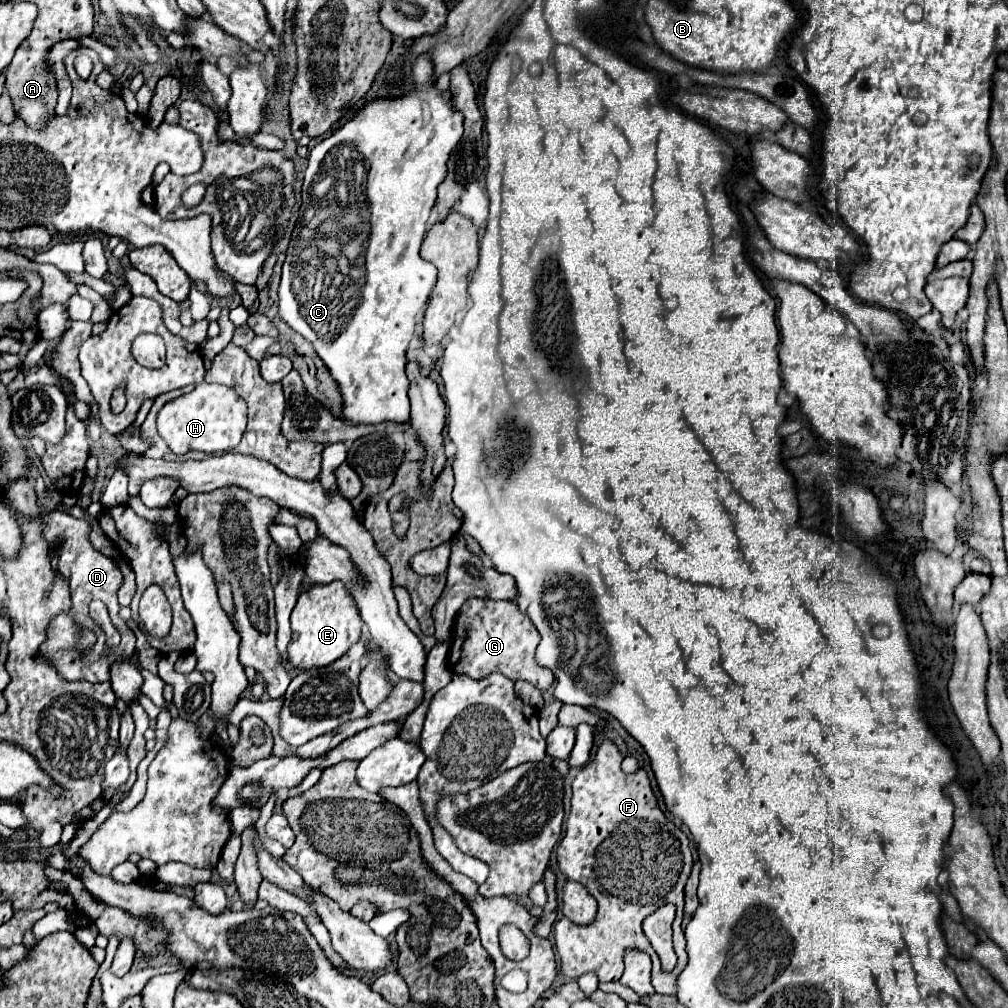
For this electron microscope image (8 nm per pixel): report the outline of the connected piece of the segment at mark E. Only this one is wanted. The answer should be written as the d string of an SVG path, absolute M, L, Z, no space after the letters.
M328 583L328 585L314 585L310 591L300 593L298 603L292 611L292 641L288 645L288 659L296 669L314 669L314 667L328 667L336 659L340 659L354 643L362 637L362 617L358 615L358 607L342 583Z

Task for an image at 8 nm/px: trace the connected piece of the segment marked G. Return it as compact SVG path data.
M468 599L458 611L452 627L452 645L450 657L452 669L456 673L466 673L472 679L482 679L490 673L502 673L510 681L524 679L538 687L540 691L548 691L554 687L554 673L546 667L540 667L534 659L536 645L540 635L526 613L520 611L517 600Z

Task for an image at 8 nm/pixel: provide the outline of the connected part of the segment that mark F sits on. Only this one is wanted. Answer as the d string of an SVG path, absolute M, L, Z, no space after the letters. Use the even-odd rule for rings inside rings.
M612 741L600 745L596 757L578 771L572 783L572 809L556 855L560 871L570 881L582 883L598 901L598 917L592 925L576 925L566 917L554 925L562 973L572 979L596 973L600 981L620 981L624 953L626 949L636 949L652 957L652 985L656 993L676 995L678 975L688 963L680 925L684 917L684 885L694 865L690 843L686 833L678 831L660 811L646 771L638 769L628 775L620 769L620 753ZM666 903L676 905L674 951L678 965L672 973L662 971L658 955L642 933L642 921Z

